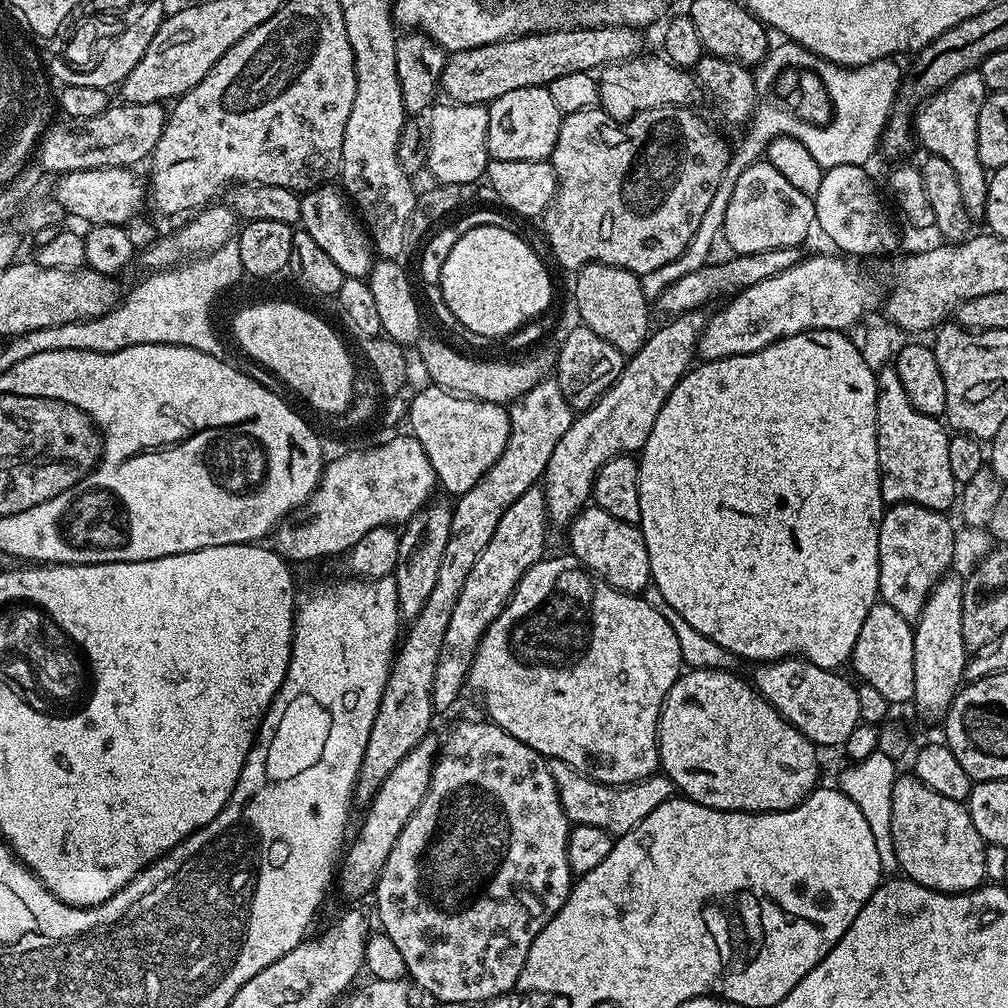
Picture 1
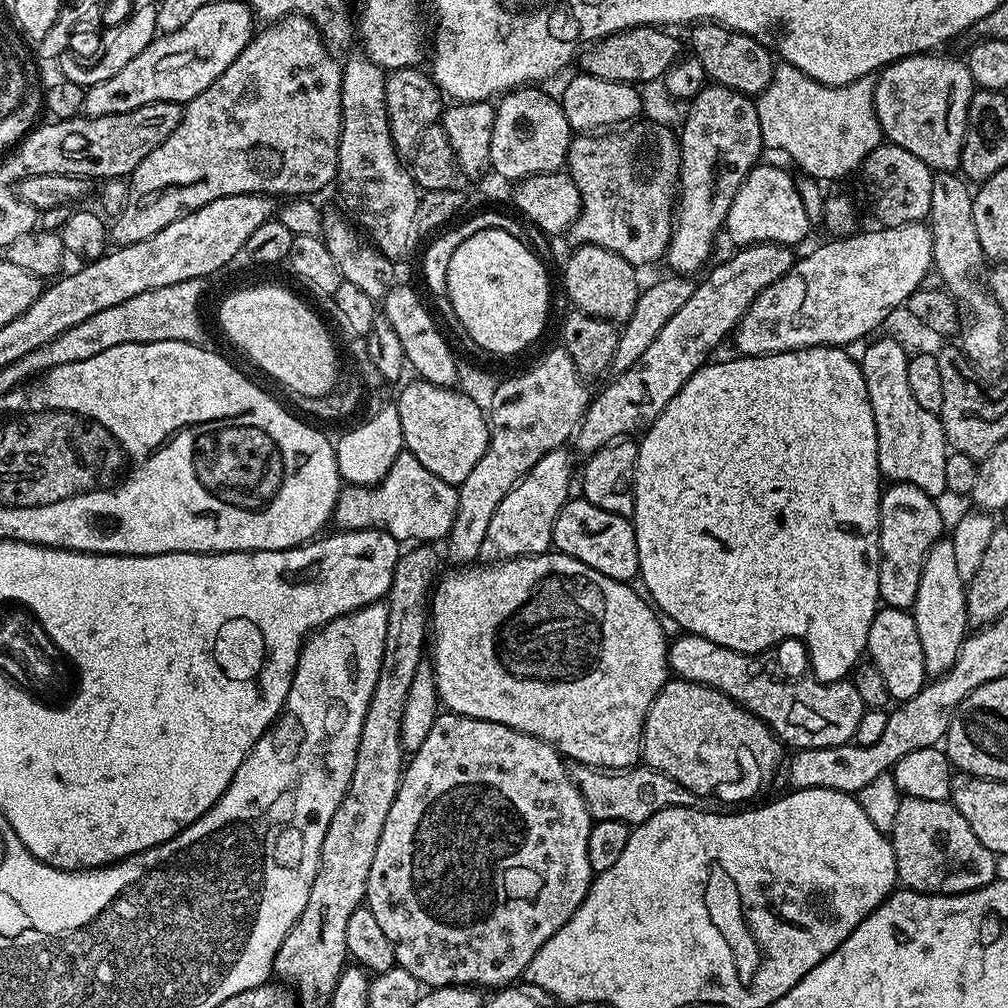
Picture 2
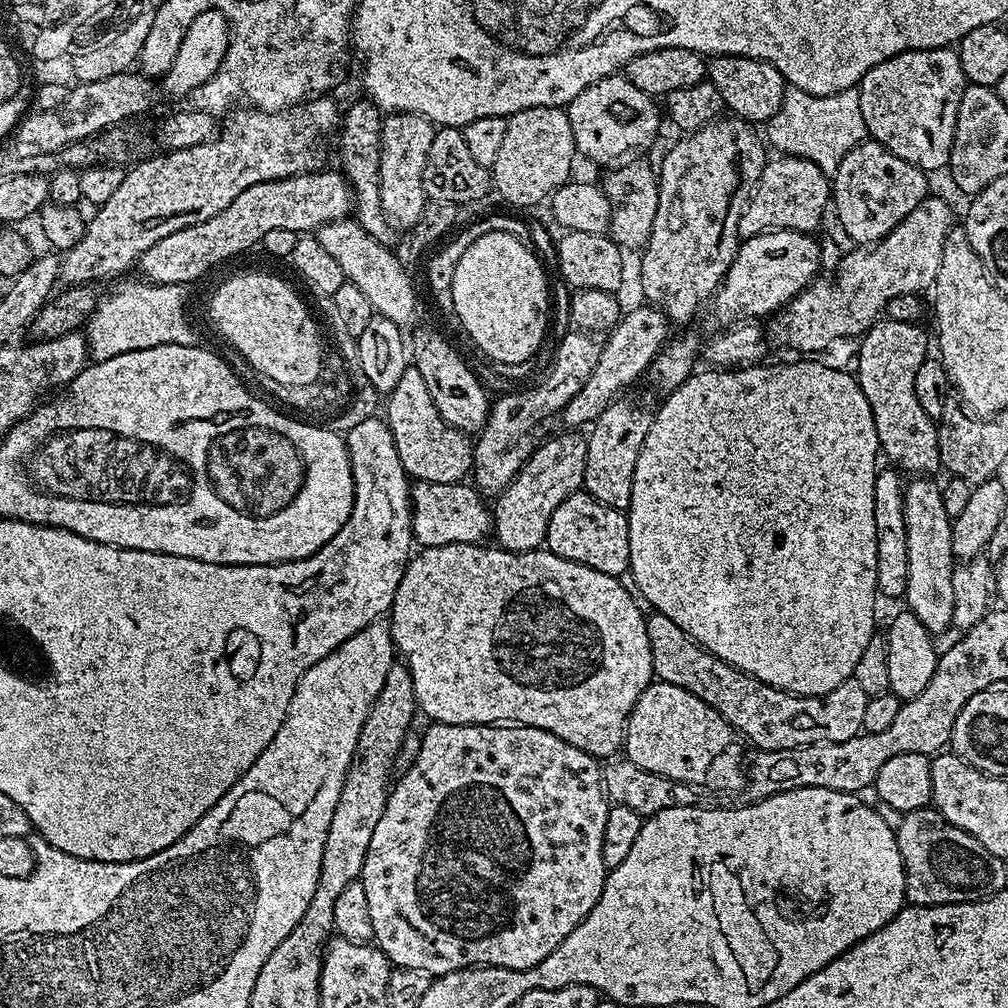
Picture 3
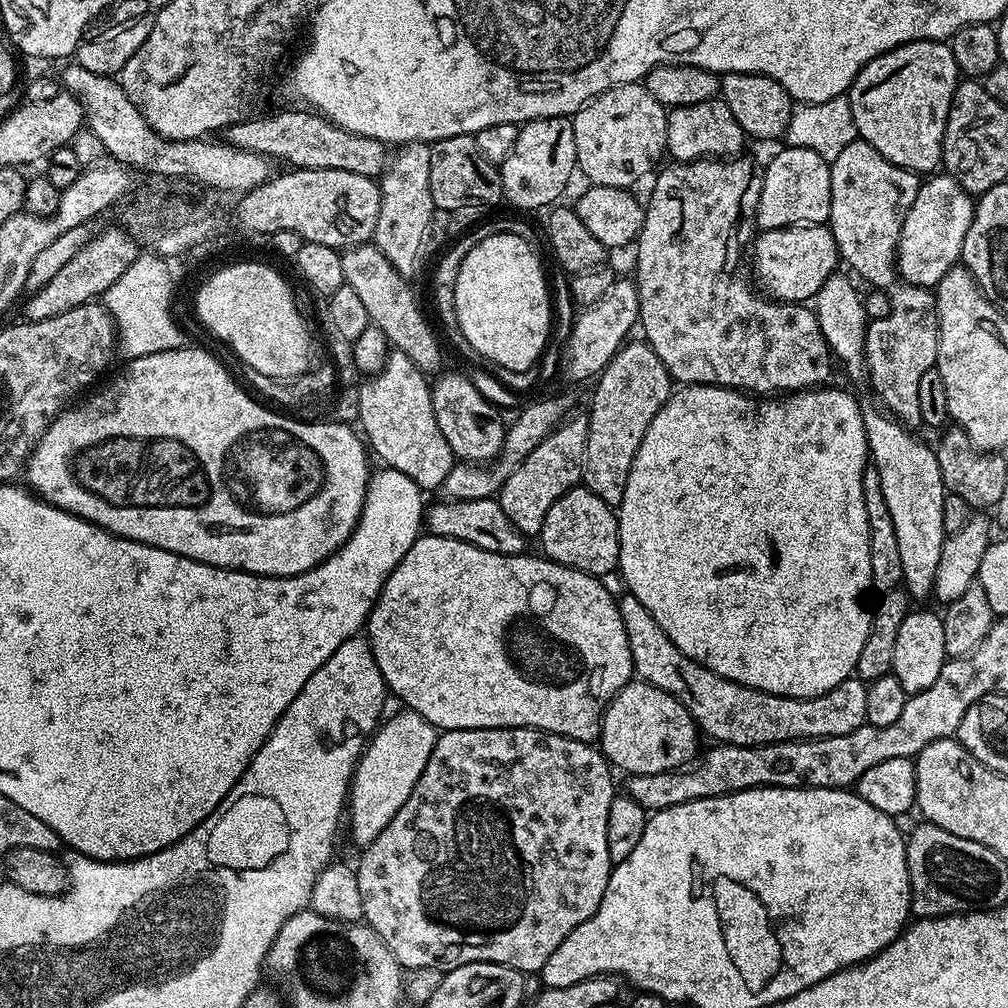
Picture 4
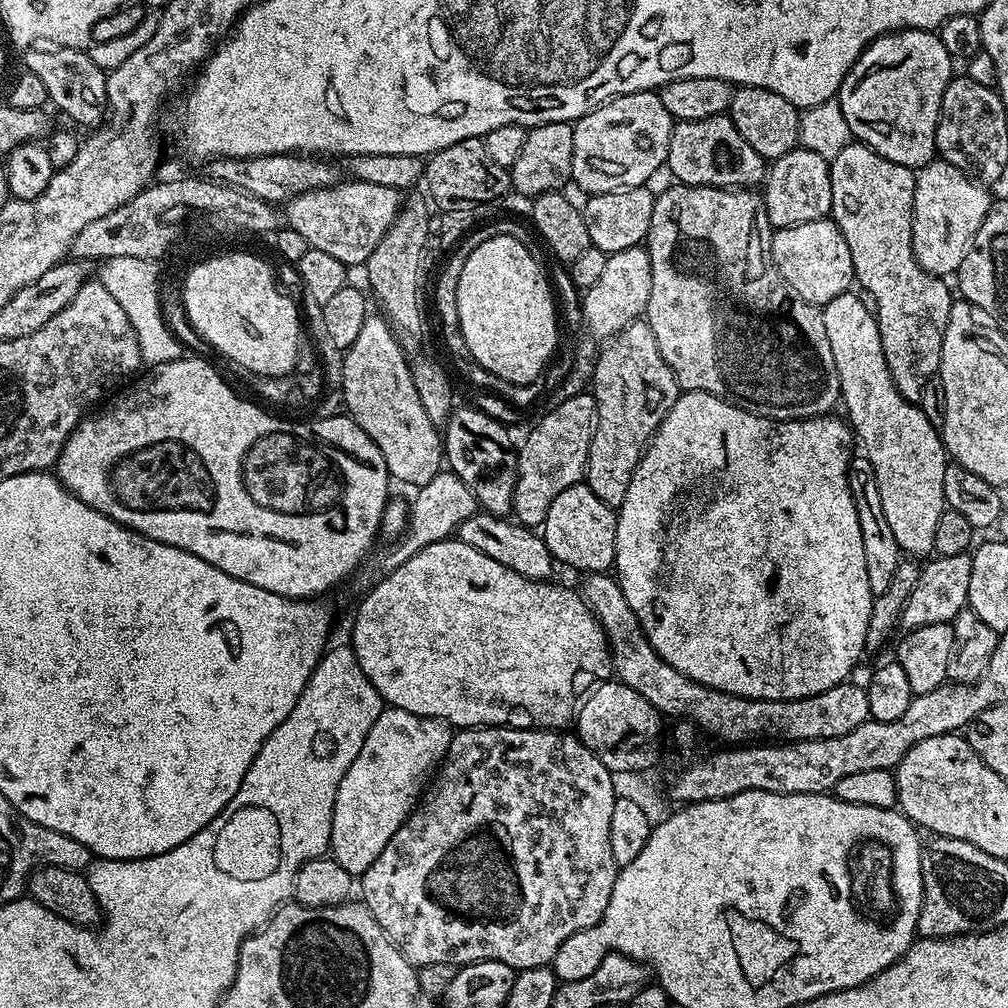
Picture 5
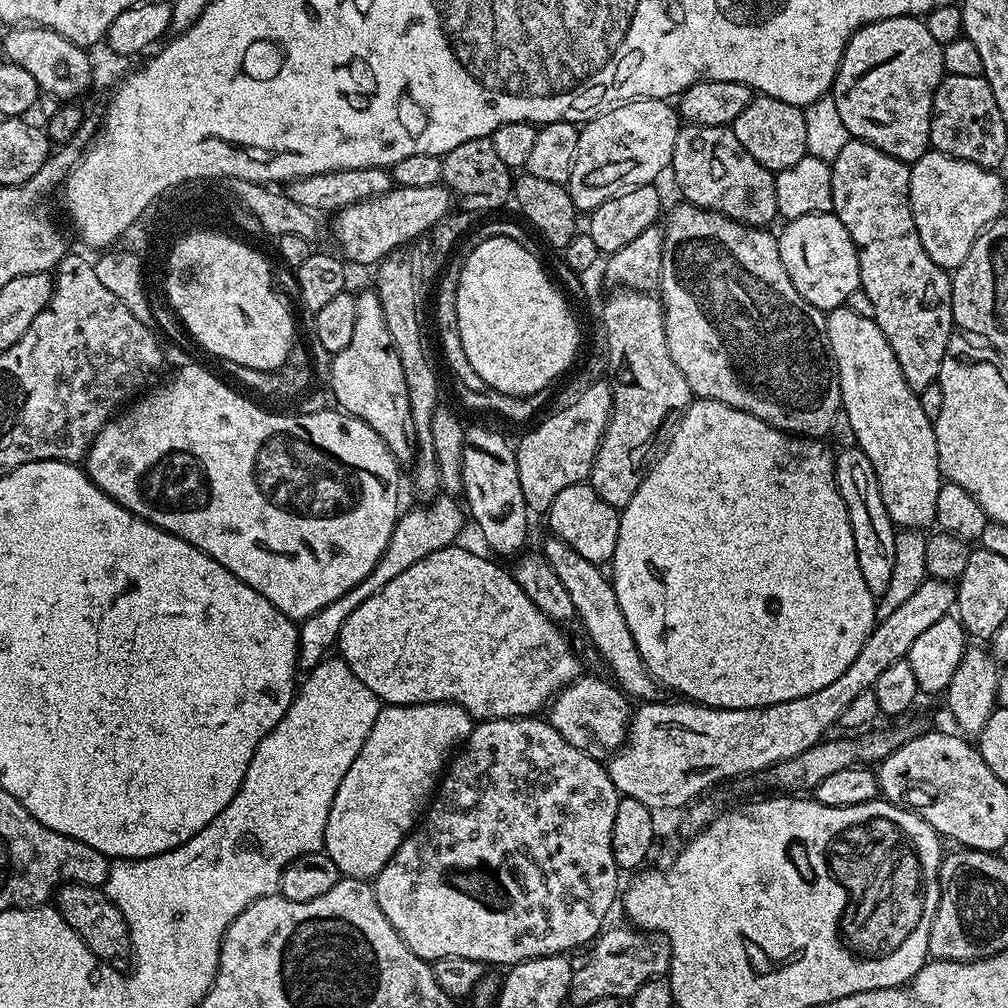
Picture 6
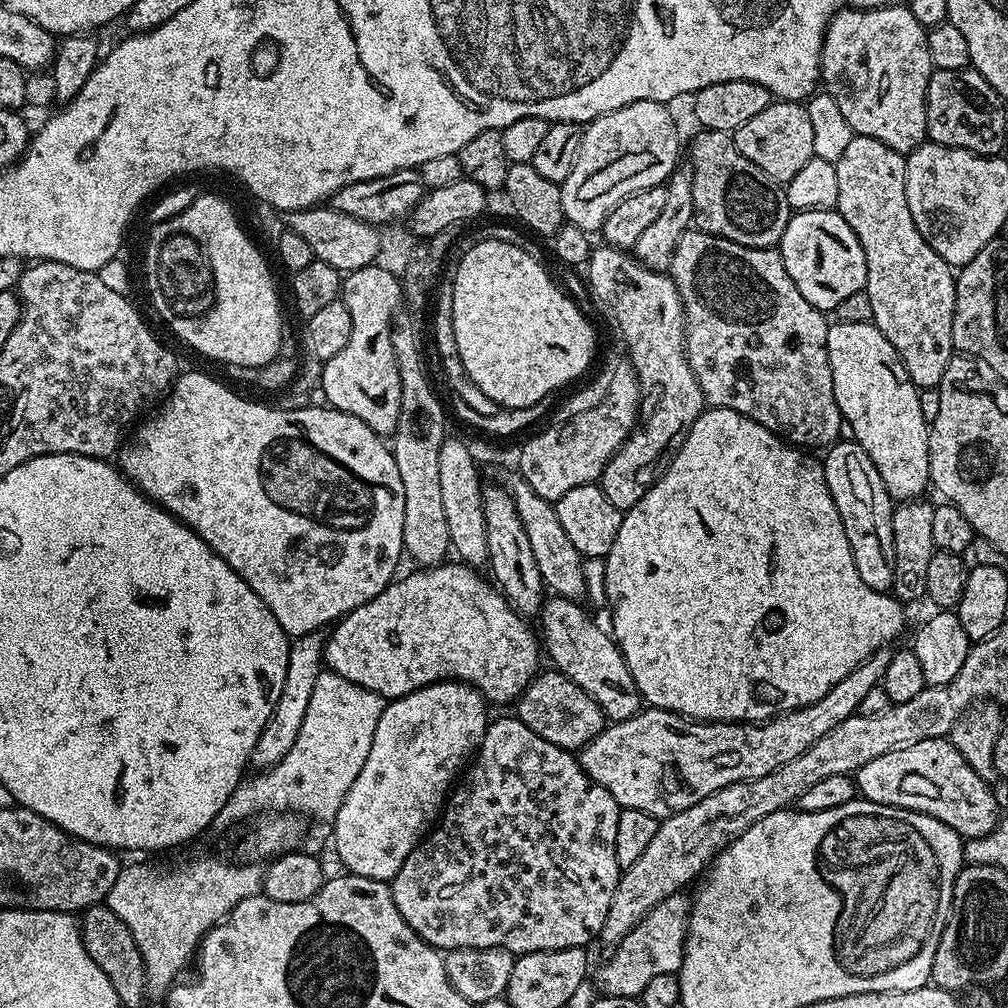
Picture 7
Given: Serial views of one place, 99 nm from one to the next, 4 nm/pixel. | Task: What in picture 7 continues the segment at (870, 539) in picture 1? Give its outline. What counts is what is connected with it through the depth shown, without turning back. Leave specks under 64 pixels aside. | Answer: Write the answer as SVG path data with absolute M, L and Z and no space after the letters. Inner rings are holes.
M705 407L700 417L690 426L690 430L684 433L679 441L680 449L671 453L666 467L657 476L654 483L648 487L646 494L628 512L623 513L618 526L618 538L614 538L614 546L610 546L608 555L604 560L604 595L606 604L612 607L612 624L610 623L610 635L624 656L626 666L634 678L634 682L640 691L640 699L645 705L661 708L667 712L676 712L680 716L687 716L689 720L697 722L763 722L771 720L773 716L779 716L782 712L793 712L795 708L804 708L807 704L818 702L818 698L826 698L850 670L854 670L863 660L868 660L880 648L891 645L892 639L904 628L905 605L888 592L875 592L862 582L862 577L854 566L854 558L850 550L850 542L846 542L846 530L842 530L842 518L838 514L838 506L834 506L834 498L826 486L826 474L824 465L815 455L809 454L803 447L793 446L787 440L781 438L777 433L770 431L766 426L738 414L734 410L725 408Z

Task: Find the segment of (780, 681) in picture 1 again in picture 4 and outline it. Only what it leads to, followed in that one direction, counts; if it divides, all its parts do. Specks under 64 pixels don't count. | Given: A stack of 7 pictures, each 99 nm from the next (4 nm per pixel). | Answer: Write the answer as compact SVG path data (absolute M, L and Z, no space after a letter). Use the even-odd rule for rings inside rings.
M630 594L619 597L620 613L622 614L622 626L626 626L626 638L630 642L630 654L632 655L632 671L645 684L652 684L658 690L666 690L690 714L696 719L696 725L705 737L713 736L713 741L720 744L741 744L753 748L755 744L780 744L784 740L820 740L824 736L845 736L854 730L858 730L866 723L866 684L859 678L843 680L834 690L830 690L821 696L815 696L809 700L799 700L793 696L775 696L762 690L754 690L750 686L742 686L733 680L722 678L714 674L705 664L694 662L666 638L666 630L654 622L650 610L638 602Z

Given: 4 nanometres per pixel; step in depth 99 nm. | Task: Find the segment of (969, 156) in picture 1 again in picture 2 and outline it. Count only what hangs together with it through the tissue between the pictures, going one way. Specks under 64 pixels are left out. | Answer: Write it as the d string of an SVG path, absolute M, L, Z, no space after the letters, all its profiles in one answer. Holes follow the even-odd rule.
M921 54L895 60L875 77L874 106L887 143L910 150L914 158L922 158L933 170L956 170L960 166L960 155L968 125L968 111L972 101L974 85L967 63L963 59L940 54Z

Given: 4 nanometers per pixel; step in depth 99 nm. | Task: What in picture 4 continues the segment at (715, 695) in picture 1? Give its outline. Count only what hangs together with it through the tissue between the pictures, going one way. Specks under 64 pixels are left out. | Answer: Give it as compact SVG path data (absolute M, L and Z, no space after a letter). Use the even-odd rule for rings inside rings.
M639 678L633 679L608 701L604 714L600 718L598 747L613 769L621 768L628 776L662 774L675 768L683 768L685 764L697 759L696 747L699 746L700 740L702 741L702 733L690 710L686 710L686 706L682 706L678 698L666 694L666 690L658 690Z

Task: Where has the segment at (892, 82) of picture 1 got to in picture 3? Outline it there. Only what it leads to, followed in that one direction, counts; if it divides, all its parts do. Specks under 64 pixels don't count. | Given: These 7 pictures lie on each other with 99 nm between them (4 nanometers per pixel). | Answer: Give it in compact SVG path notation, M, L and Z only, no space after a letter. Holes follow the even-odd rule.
M787 87L784 92L782 106L766 122L764 134L767 143L776 148L781 155L801 157L814 162L816 166L829 176L835 175L842 158L867 139L865 119L862 116L860 91L857 87L847 88L834 95L814 96L806 94L801 88Z

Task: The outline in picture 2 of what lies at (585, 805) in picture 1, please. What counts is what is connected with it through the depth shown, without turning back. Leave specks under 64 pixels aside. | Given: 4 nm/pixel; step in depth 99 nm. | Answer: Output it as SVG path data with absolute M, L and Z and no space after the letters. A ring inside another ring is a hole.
M573 763L570 768L572 780L578 786L593 821L620 820L629 826L654 818L658 810L667 808L698 808L702 812L720 812L721 801L713 796L699 796L686 786L674 782L666 774L647 766L633 766L619 770L592 768L589 764Z

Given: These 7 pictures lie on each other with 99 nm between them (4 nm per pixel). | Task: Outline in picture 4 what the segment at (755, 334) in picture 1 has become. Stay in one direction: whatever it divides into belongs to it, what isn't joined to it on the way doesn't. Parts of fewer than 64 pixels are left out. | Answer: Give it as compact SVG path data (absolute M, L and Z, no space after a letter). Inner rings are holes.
M932 174L921 183L900 231L898 272L907 283L932 290L951 268L957 267L973 207L973 197L952 176Z

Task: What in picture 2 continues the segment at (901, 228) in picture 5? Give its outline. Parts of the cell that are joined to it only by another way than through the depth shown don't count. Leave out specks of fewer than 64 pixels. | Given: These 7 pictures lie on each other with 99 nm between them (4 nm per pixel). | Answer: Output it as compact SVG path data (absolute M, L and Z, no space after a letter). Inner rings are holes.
M883 142L864 158L863 172L864 184L872 195L872 204L880 222L888 226L903 226L927 217L934 172L926 162L922 162L922 158L914 158L914 154L910 154L910 150L902 150L902 146ZM879 339L871 341L873 344L865 350L864 357L862 355L859 357L858 363L866 382L866 394L870 394L870 410L874 410L880 475L885 481L918 486L918 490L922 490L926 495L940 498L940 495L945 495L948 492L946 458L950 451L950 445L944 436L944 427L939 415L930 410L922 410L922 406L918 406L918 401L910 391L910 382L906 375L910 353L896 340Z

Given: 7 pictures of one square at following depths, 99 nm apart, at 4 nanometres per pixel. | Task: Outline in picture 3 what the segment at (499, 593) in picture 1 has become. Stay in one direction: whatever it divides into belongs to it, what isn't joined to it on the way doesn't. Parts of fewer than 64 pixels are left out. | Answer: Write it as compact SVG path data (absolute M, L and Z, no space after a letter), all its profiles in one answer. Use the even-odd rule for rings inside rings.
M576 430L561 431L561 436L549 435L535 450L532 457L520 467L520 473L514 477L499 496L494 500L494 540L507 552L535 552L547 541L550 518L558 506L570 494L581 491L584 487L586 470L586 450L588 437Z

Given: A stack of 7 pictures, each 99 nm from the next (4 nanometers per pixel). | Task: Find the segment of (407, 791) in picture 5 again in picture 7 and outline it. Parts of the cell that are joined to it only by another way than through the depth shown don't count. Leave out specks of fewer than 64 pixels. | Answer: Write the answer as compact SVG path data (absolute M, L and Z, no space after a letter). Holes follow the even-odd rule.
M439 680L436 684L416 688L410 694L389 699L385 703L382 718L378 718L378 730L374 730L374 742L370 742L370 754L366 754L366 763L363 764L358 778L354 778L350 790L346 790L344 801L336 815L336 821L330 825L330 840L331 843L336 843L336 856L348 867L345 869L351 875L391 882L398 874L398 870L402 870L402 862L406 862L406 858L420 845L420 841L428 835L433 825L439 821L446 803L446 793L453 787L454 781L461 775L465 765L475 757L490 723L488 711L490 711L489 705L481 696L480 691L471 688L468 684L461 684L459 680Z

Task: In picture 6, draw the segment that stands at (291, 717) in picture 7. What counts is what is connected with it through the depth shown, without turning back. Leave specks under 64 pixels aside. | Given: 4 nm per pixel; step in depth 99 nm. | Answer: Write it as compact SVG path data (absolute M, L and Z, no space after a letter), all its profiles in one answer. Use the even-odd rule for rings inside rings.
M437 494L427 502L420 502L417 508L412 508L409 512L407 509L397 519L394 530L390 534L390 542L386 546L382 558L378 558L374 570L370 570L370 574L366 574L366 578L362 578L362 582L358 582L358 586L346 590L346 594L342 594L342 598L334 598L334 602L330 602L330 606L322 606L322 610L310 614L310 618L299 621L296 663L301 669L310 670L314 666L318 666L320 661L331 653L328 651L331 648L333 651L337 647L342 622L346 622L346 618L350 618L350 614L354 614L354 610L358 610L358 606L362 606L362 602L366 602L366 598L370 598L378 590L382 590L382 586L386 586L386 582L398 578L398 574L402 574L402 570L410 570L410 566L414 566L414 562L422 562L422 558L426 558L426 554L434 554L434 550L453 547L459 541L456 539L459 538L460 531L464 528L464 520L466 524L466 516L461 509L461 513L456 509L456 504L452 500L455 499L451 495Z

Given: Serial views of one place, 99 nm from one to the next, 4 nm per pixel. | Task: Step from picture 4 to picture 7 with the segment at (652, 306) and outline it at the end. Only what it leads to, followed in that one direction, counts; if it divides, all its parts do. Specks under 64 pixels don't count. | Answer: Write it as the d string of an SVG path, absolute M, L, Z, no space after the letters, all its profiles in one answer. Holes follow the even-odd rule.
M689 230L682 234L682 238L674 250L670 275L676 284L680 300L684 303L684 352L688 355L688 365L704 395L705 405L734 410L738 414L766 426L770 431L782 434L783 439L787 440L789 444L803 446L808 450L816 450L812 448L820 447L823 449L841 439L842 417L838 410L838 402L834 398L834 378L830 374L830 362L828 361L829 321L824 321L827 320L825 313L821 312L819 308L810 306L810 302L806 302L806 298L802 298L798 286L794 286L794 278L790 278L790 274L786 274L786 266L776 248L751 248L742 246L738 242L730 242L726 238L709 232Z

